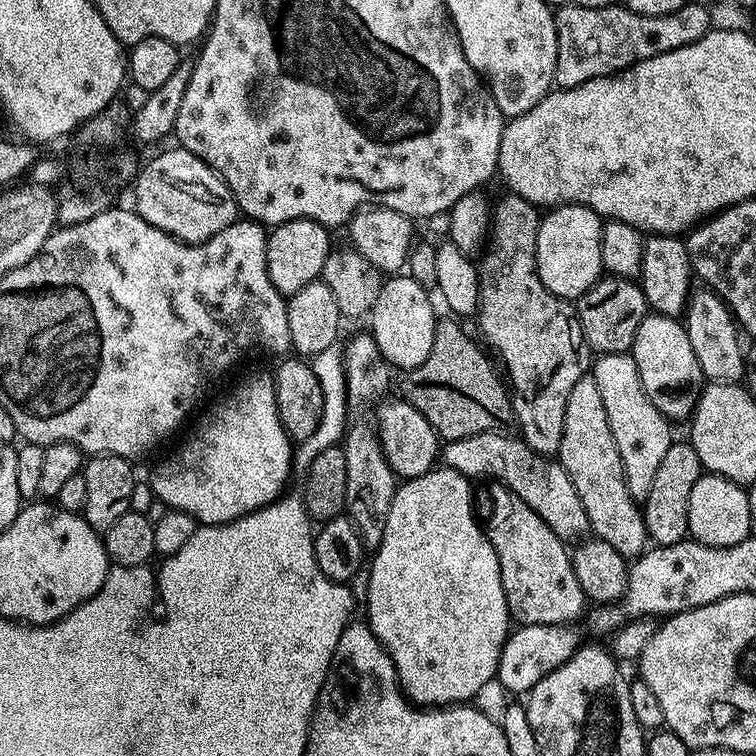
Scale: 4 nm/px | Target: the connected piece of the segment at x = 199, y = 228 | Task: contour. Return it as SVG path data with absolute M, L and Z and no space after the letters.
M173 146L169 152L160 152L144 169L135 177L136 180L136 204L134 210L150 226L170 234L175 240L181 240L184 244L201 244L214 234L226 230L238 218L236 199L227 182L220 177L213 168L202 158L198 158L193 152L188 152L179 146Z

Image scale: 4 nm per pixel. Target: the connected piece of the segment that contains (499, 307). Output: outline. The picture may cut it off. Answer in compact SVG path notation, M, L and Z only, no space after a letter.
M509 191L490 212L490 239L483 249L484 261L479 261L480 307L478 321L483 343L494 353L495 359L504 363L503 375L510 385L512 409L516 415L515 427L521 440L539 455L555 457L562 442L562 426L566 418L566 402L570 390L590 368L590 349L582 334L580 320L576 316L573 301L554 295L536 272L536 239L540 229L542 212L518 193Z

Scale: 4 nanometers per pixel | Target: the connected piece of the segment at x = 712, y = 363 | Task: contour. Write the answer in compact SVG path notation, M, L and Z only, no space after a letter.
M711 290L693 291L682 323L688 329L694 358L698 358L701 373L709 381L718 384L738 384L744 380L746 352L742 344L740 348L742 332L736 317L732 315L732 311L721 296L717 296Z

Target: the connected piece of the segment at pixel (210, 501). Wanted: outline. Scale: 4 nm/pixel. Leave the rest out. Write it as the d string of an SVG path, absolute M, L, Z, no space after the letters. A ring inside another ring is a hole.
M260 376L257 380L246 381L229 396L222 397L201 418L196 433L177 450L176 456L157 466L156 473L152 476L152 488L156 491L153 492L155 499L169 508L190 514L201 525L229 524L232 520L257 512L267 504L279 500L291 472L294 472L294 444L278 418L276 385L269 377L267 380Z

